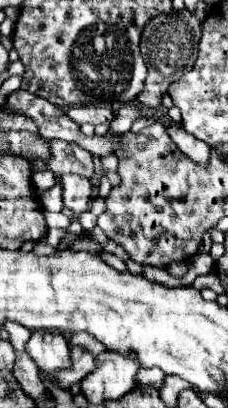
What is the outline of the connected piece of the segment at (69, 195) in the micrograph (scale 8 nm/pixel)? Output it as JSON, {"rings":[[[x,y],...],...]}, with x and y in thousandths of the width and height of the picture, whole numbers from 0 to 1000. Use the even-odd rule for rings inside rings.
{"rings":[[[281,429],[281,502],[316,512],[333,527],[386,517],[404,493],[404,449],[351,429]]]}

